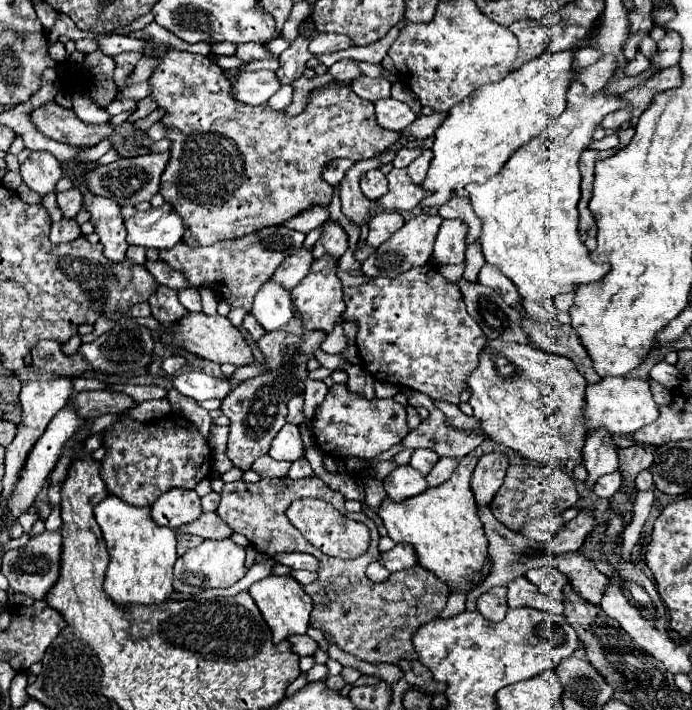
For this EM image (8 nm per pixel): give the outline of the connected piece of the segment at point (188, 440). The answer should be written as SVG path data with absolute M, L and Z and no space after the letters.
M168 413L156 421L134 421L122 417L104 437L106 457L102 459L102 479L110 493L130 505L150 505L158 495L180 487L194 489L198 481L212 475L212 451L208 439L180 413Z

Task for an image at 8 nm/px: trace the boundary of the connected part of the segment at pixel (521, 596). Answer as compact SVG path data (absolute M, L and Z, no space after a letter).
M518 577L512 583L508 583L508 605L510 607L532 607L540 609L552 615L558 615L564 611L562 601L554 601L552 597L546 597L534 587L526 577Z

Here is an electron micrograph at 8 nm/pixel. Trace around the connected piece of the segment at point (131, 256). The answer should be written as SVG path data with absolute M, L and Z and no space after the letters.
M128 247L126 251L126 259L130 263L138 263L138 265L144 265L146 263L146 251L142 247Z

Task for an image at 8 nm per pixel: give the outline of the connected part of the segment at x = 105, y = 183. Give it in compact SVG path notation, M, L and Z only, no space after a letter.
M150 153L134 159L118 159L110 165L96 167L86 175L86 183L94 195L102 195L106 199L114 199L118 205L138 205L140 201L150 201L158 193L160 175L166 169L170 153Z

